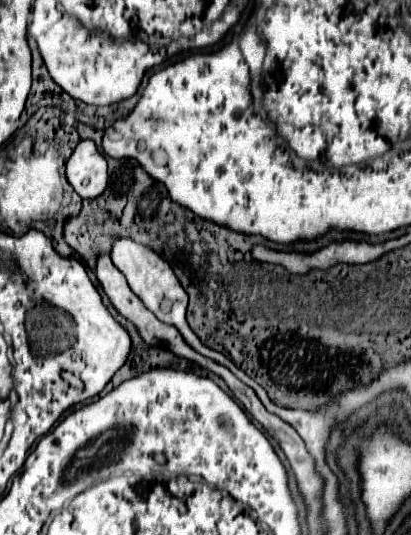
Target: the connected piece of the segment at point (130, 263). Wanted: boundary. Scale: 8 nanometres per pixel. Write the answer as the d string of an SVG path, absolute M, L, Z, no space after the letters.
M126 237L126 239L118 239L114 243L114 247L112 247L112 261L120 269L120 273L126 277L130 289L144 301L146 309L150 309L162 323L174 325L182 333L184 341L190 347L194 347L194 351L198 351L200 355L204 355L204 357L208 357L212 361L218 359L218 351L212 351L206 345L202 345L200 339L194 335L194 331L188 327L188 323L186 323L188 295L182 289L180 281L176 279L172 267L160 255L156 255L150 247L144 247L144 245L140 245L140 243L136 243L136 241L132 241L132 239Z

